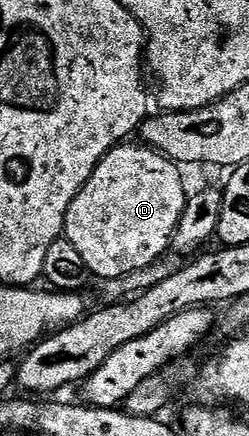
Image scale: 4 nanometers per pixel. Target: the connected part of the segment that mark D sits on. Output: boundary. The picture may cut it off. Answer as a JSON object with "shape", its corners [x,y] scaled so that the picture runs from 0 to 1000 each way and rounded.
{"shape":[[[530,330],[462,335],[386,378],[361,413],[345,413],[313,450],[297,450],[257,498],[253,544],[297,560],[329,596],[345,596],[345,615],[361,615],[373,633],[402,642],[506,633],[542,617],[578,617],[679,580],[691,544],[763,452],[759,438],[739,438],[739,408],[711,374],[590,333],[514,333]]]}

